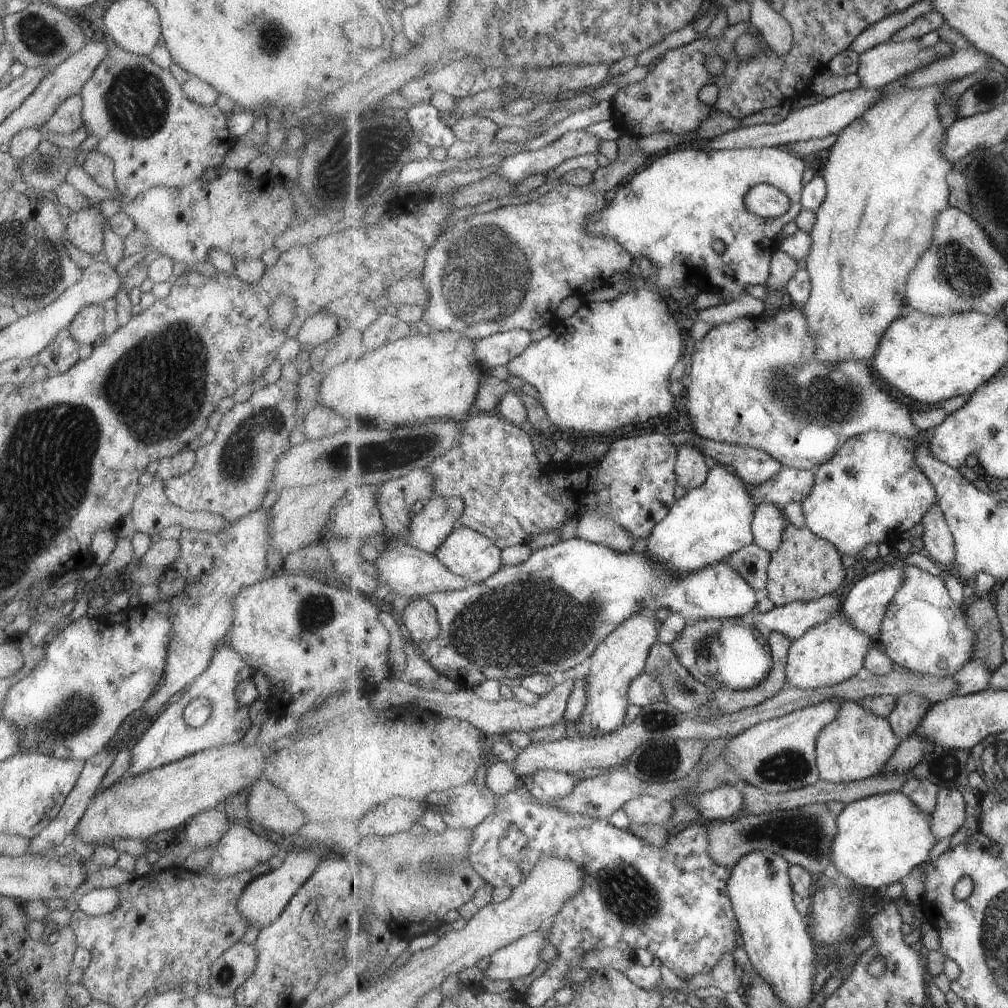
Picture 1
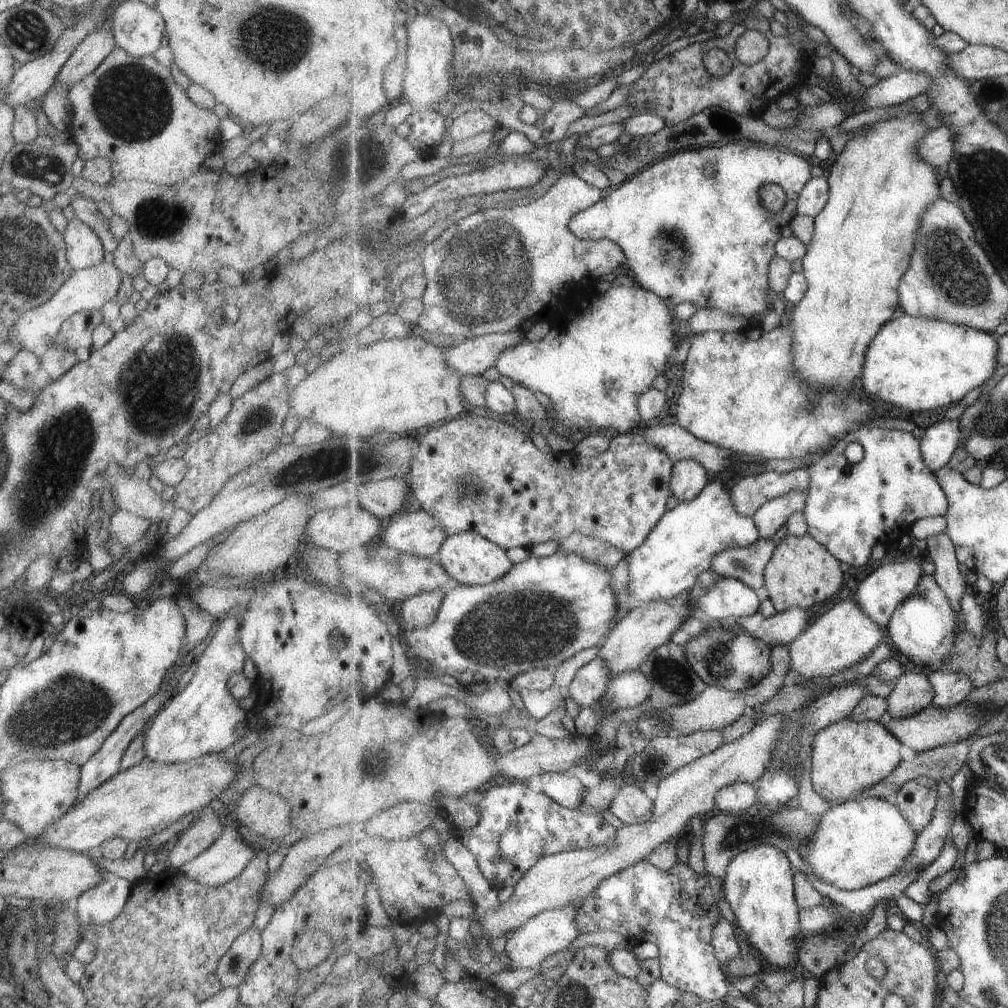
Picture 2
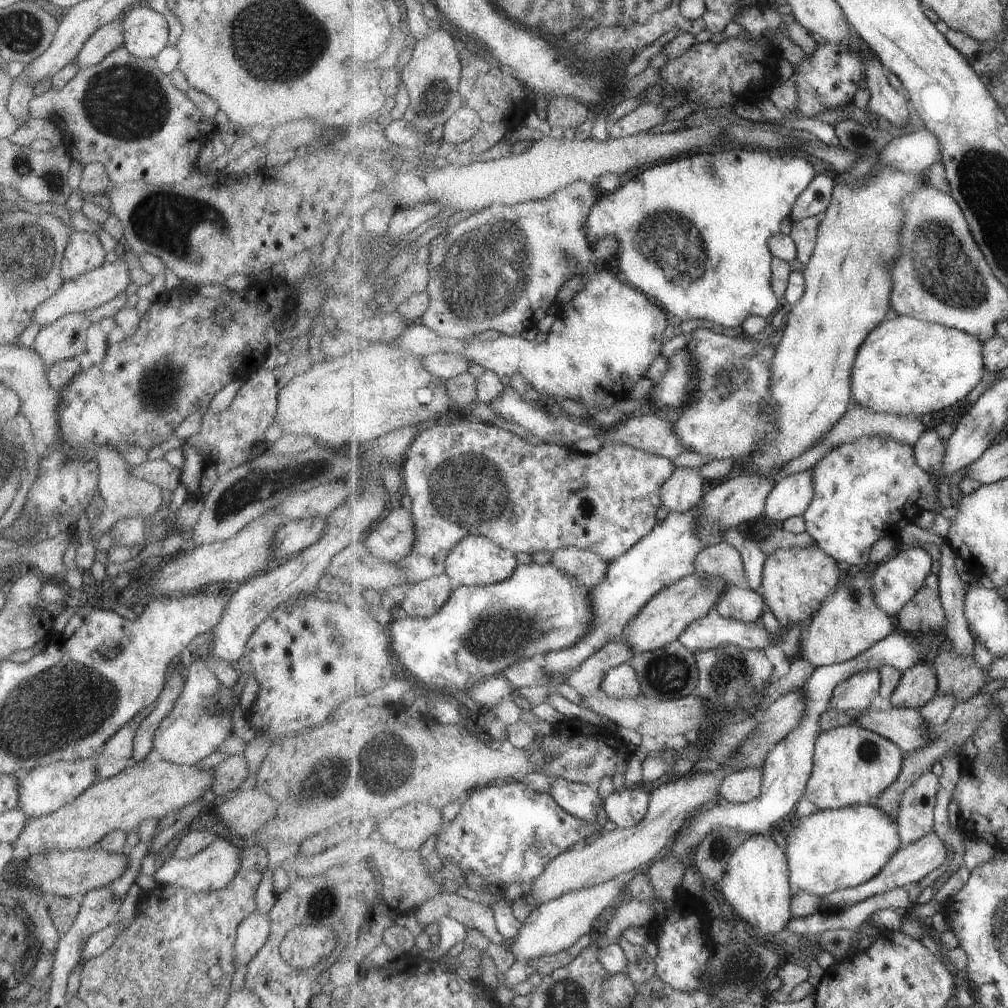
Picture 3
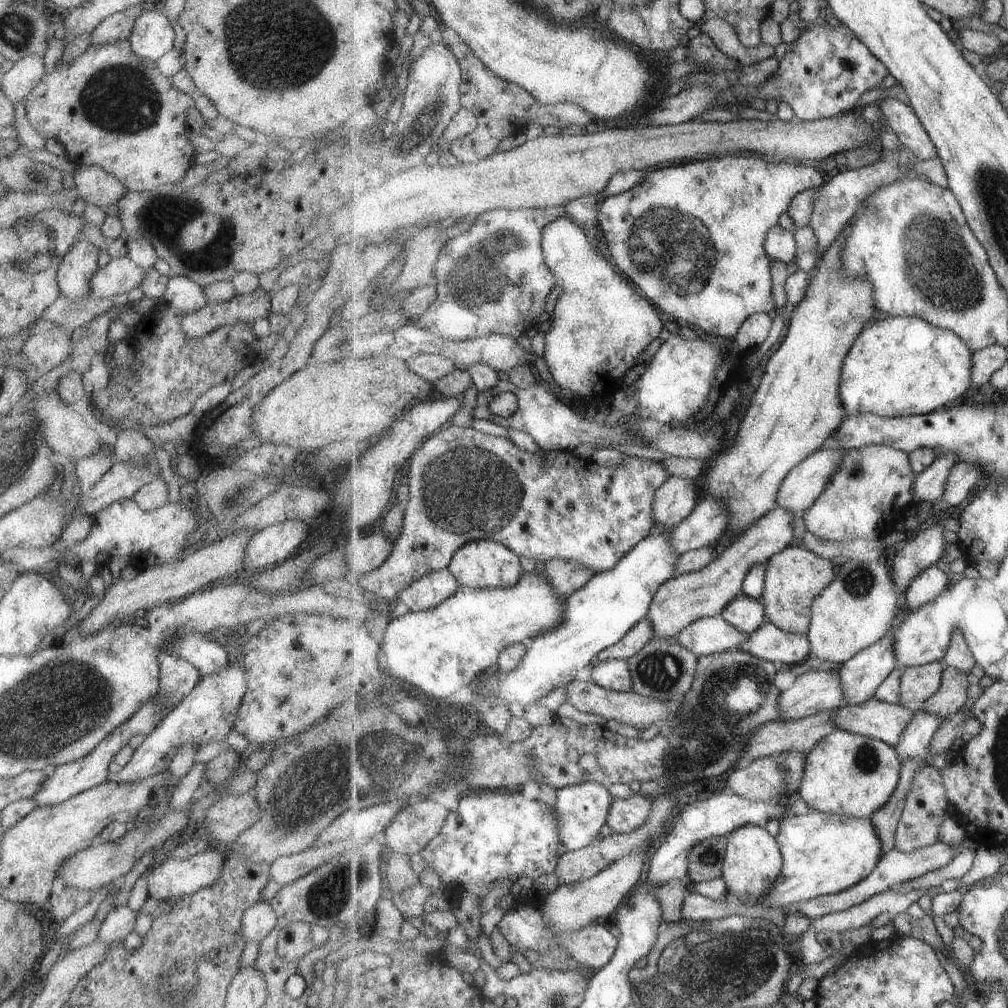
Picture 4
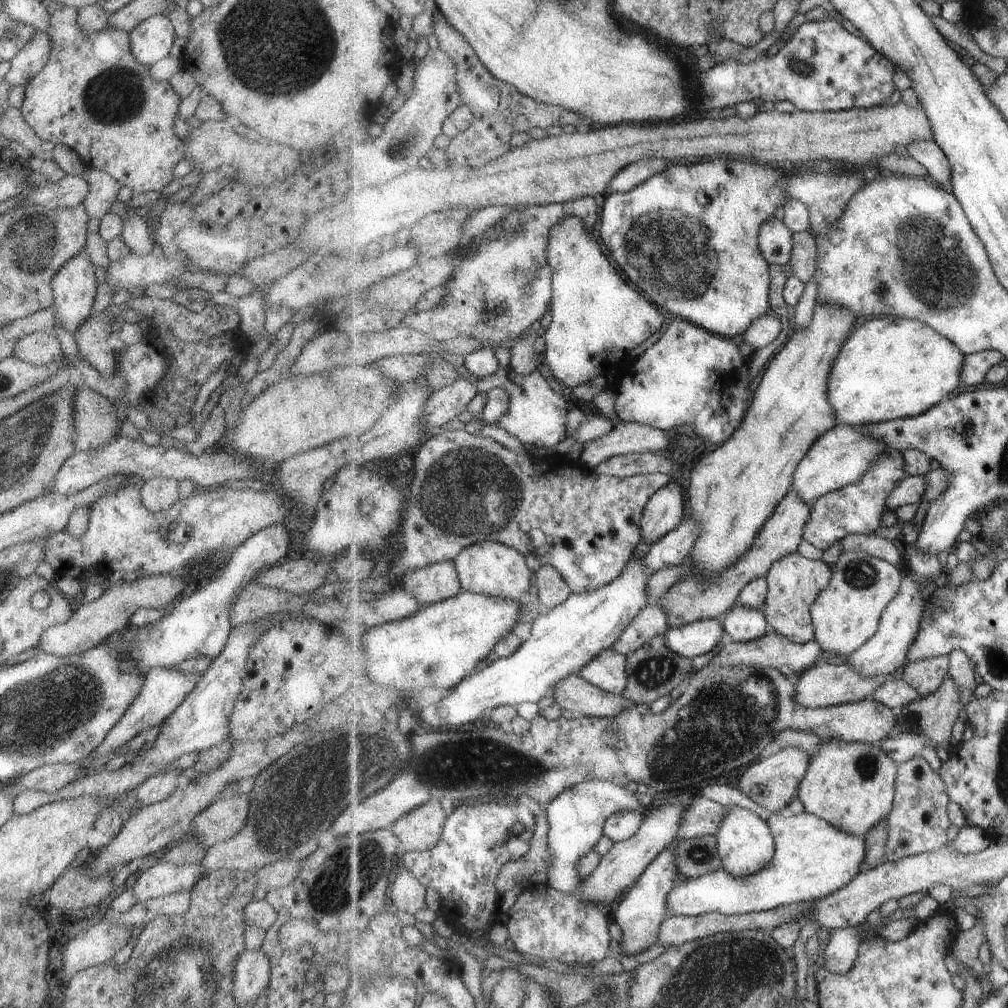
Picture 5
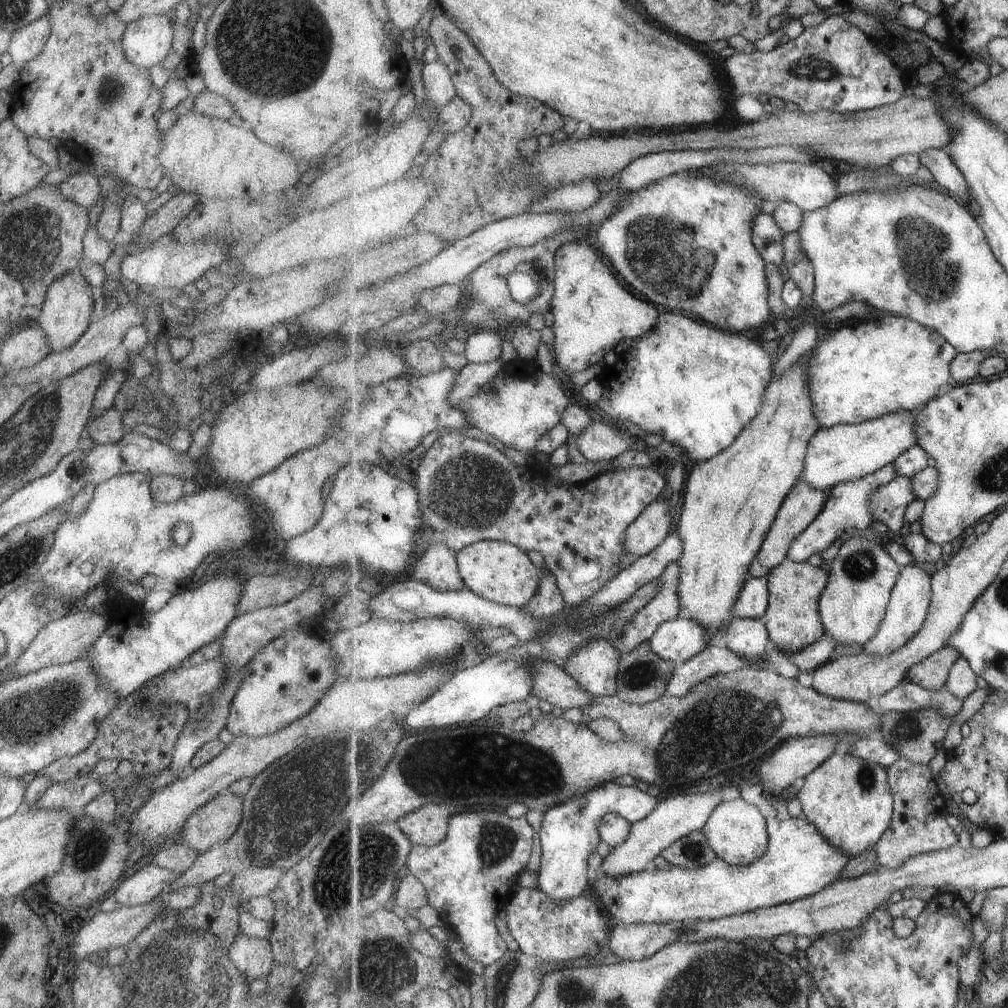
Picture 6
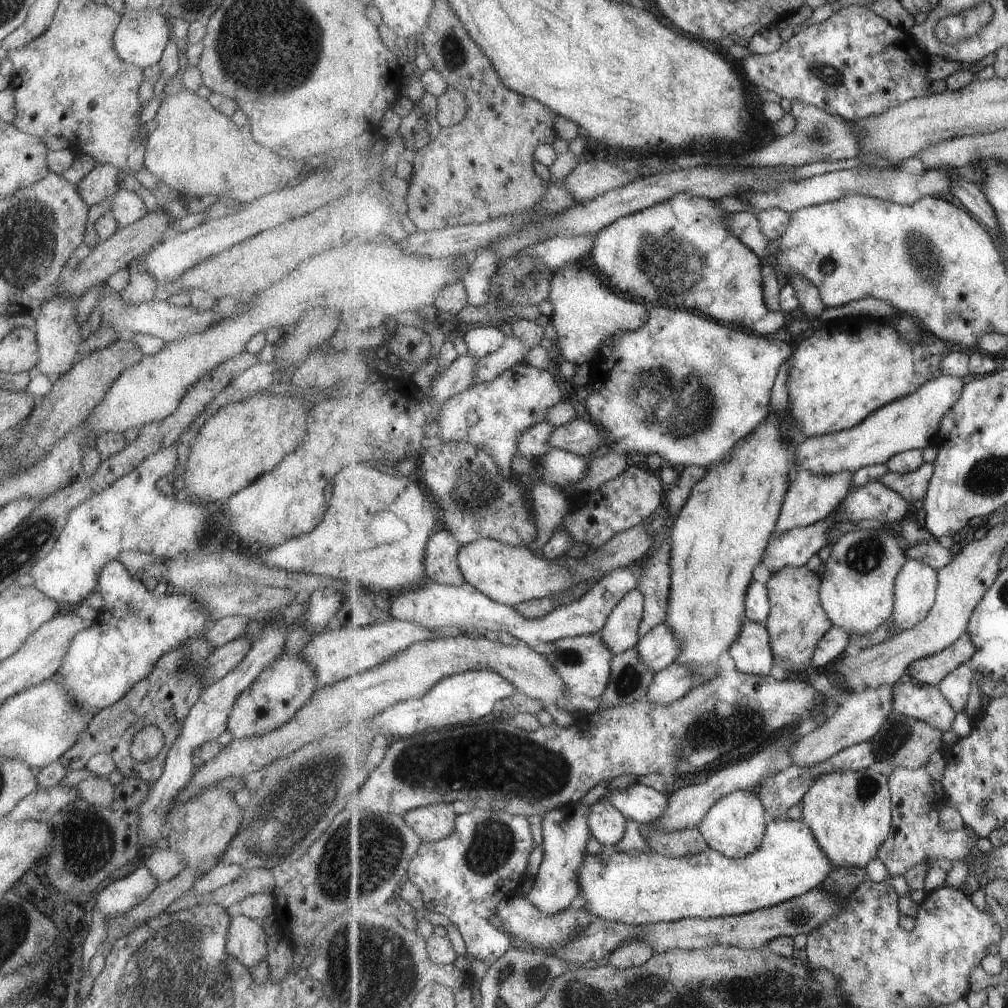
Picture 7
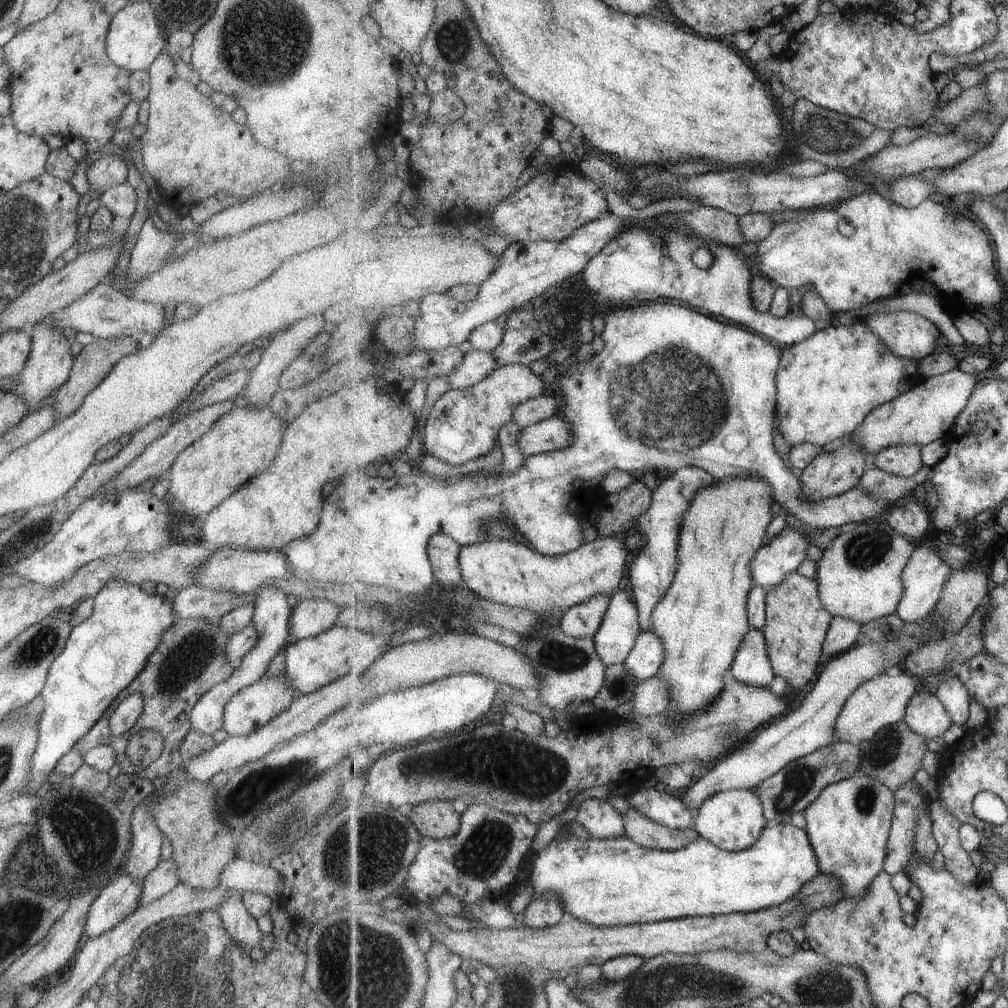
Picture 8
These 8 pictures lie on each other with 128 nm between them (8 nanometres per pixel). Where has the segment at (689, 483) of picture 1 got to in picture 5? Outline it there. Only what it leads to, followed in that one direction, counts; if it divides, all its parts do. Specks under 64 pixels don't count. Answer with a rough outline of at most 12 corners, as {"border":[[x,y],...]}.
{"border":[[672,480],[649,499],[640,524],[646,547],[685,520]]}

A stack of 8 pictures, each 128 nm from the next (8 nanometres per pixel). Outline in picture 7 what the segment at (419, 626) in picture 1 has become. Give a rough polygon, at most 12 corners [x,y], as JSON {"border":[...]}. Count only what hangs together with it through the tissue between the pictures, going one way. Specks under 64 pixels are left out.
{"border":[[448,529],[429,539],[427,579],[444,585],[466,583],[459,566],[462,544]]}

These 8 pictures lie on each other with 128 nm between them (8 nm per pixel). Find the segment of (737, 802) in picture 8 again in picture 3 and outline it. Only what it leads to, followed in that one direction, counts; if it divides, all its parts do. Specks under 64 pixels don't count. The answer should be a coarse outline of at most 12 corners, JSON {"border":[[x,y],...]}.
{"border":[[751,834],[720,888],[736,918],[774,935],[793,918],[788,855]]}

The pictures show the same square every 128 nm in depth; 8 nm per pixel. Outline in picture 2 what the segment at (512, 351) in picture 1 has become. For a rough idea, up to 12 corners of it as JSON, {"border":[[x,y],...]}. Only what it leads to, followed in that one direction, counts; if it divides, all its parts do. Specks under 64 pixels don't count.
{"border":[[520,331],[448,343],[445,362],[463,375],[495,367],[503,350],[525,341]]}

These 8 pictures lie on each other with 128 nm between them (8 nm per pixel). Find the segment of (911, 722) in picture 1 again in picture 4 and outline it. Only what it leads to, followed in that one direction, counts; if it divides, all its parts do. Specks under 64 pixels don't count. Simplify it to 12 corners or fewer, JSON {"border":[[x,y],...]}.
{"border":[[946,665],[904,669],[901,703],[927,702],[940,689]]}

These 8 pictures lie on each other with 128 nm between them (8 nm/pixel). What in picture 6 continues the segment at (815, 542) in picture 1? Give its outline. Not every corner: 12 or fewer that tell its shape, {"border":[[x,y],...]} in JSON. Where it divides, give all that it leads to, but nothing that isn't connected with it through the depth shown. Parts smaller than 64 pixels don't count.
{"border":[[788,558],[768,576],[772,646],[799,652],[825,635],[829,571]]}

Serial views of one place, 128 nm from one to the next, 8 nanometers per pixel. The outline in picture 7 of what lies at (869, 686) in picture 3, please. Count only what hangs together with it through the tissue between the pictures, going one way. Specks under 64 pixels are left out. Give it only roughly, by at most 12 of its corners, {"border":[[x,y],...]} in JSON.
{"border":[[908,559],[896,578],[898,633],[928,617],[938,574]]}

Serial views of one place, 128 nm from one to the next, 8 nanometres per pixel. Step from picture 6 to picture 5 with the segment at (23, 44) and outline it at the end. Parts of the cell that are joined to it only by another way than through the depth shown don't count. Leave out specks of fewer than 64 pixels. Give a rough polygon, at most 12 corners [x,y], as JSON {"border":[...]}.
{"border":[[50,37],[33,38],[10,60],[2,78],[26,85],[47,62]]}

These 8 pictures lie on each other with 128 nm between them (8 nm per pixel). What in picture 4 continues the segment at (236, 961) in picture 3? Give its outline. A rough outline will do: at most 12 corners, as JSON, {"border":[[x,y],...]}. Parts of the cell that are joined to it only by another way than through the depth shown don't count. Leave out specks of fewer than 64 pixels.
{"border":[[257,901],[241,917],[244,942],[259,942],[275,926],[275,912]]}

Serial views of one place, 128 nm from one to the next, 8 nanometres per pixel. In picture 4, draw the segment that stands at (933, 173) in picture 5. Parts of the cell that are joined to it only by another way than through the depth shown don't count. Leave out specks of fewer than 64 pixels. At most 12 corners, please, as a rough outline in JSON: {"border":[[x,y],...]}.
{"border":[[885,98],[885,123],[919,160],[938,148],[911,104]]}

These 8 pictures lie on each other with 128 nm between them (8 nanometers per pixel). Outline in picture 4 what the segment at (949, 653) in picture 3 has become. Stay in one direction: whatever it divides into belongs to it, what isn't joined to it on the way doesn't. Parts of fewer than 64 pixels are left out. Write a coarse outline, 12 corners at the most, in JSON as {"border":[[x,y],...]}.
{"border":[[946,666],[940,689],[921,709],[942,722],[966,706],[970,672]]}

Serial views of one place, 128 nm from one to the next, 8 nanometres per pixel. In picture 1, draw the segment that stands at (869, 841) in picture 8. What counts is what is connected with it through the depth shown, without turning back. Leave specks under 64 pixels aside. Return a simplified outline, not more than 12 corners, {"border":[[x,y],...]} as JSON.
{"border":[[845,701],[816,742],[820,778],[878,775],[902,743],[888,718]]}

